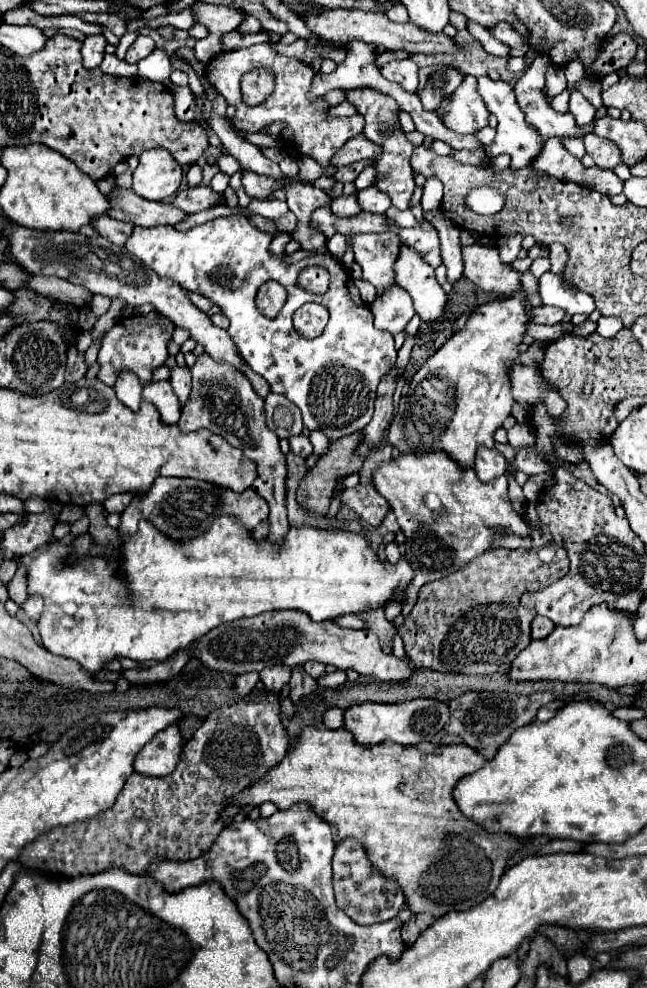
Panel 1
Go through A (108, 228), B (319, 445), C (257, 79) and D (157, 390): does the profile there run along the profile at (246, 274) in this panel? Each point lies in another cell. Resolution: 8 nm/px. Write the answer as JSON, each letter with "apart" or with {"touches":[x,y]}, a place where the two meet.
{"A":{"touches":[129,237]},"B":{"touches":[322,433]},"C":"apart","D":"apart"}

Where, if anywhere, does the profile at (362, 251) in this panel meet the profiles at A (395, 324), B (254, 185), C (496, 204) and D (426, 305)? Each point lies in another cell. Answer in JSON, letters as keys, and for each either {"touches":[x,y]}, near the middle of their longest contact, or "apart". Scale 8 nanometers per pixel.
{"A":{"touches":[386,291]},"B":"apart","C":"apart","D":{"touches":[394,266]}}

